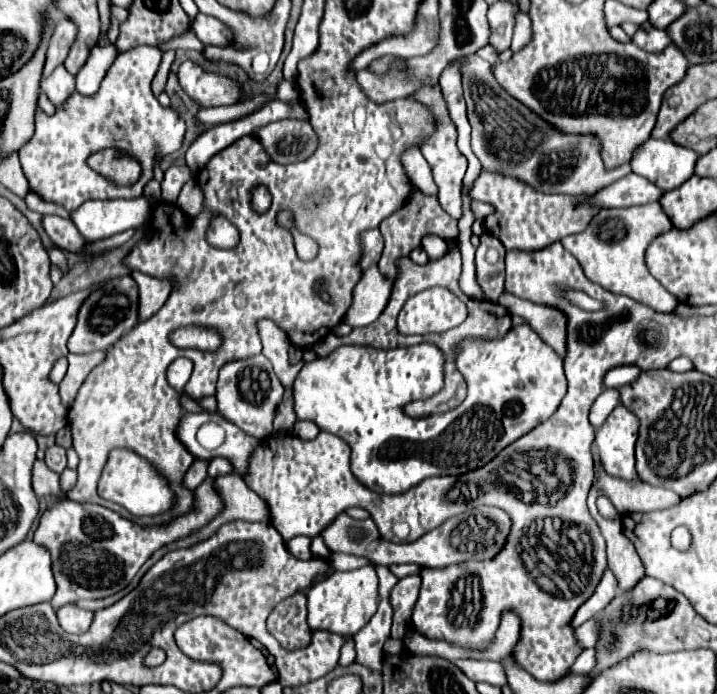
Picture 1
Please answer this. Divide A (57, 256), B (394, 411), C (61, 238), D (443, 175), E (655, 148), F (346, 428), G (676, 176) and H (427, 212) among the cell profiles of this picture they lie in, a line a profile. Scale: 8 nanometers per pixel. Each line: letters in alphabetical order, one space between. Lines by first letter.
A
B F
C
D
E G
H

